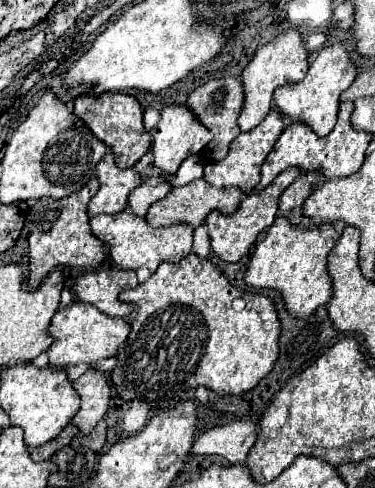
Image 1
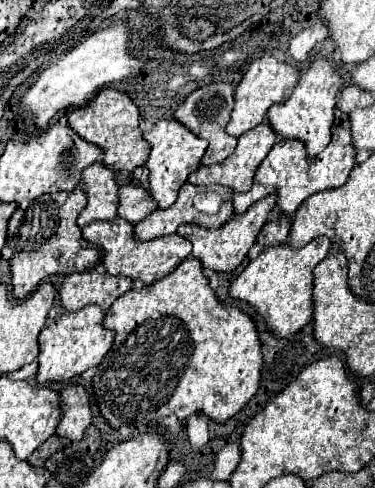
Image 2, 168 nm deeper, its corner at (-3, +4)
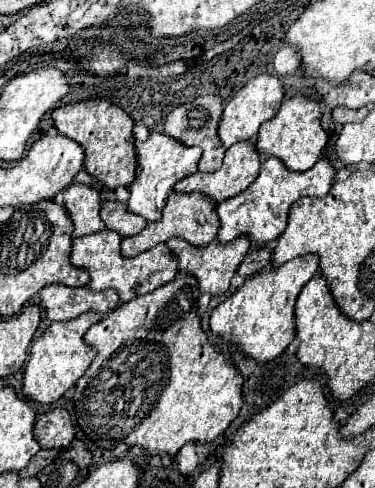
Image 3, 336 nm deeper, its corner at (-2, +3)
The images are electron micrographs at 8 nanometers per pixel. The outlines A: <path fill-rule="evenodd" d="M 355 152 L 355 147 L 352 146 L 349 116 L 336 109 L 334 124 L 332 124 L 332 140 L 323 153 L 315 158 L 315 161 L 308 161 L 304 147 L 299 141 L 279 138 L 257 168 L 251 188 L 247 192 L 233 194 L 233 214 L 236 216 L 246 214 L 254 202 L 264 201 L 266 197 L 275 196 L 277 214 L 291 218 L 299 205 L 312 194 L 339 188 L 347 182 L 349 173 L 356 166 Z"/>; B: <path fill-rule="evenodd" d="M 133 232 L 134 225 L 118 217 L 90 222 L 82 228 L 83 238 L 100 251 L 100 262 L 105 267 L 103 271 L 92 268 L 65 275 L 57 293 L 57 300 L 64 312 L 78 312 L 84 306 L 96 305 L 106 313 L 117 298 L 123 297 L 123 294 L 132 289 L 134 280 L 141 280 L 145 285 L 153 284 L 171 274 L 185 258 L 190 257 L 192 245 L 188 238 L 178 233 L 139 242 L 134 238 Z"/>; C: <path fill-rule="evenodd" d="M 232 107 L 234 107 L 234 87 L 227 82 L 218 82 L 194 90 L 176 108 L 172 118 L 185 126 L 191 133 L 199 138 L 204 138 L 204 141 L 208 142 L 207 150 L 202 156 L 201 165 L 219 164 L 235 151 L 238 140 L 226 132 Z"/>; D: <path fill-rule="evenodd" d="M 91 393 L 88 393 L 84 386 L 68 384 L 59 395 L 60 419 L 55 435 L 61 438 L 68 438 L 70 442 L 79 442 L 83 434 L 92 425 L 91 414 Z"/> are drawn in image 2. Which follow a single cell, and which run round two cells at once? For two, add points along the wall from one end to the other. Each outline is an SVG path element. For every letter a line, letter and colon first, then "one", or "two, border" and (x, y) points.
A: one
B: two, border (103, 271), (111, 275), (126, 276), (132, 281)
C: one
D: one

